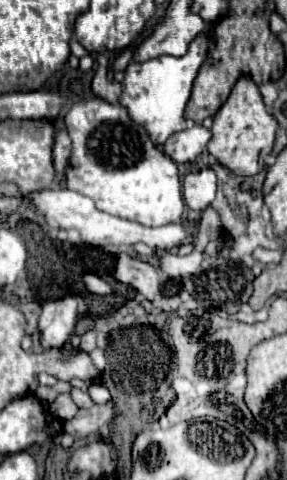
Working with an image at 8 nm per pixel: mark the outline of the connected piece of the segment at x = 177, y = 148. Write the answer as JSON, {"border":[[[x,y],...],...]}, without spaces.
{"border":[[[194,124],[192,128],[170,136],[164,142],[164,154],[176,164],[194,162],[204,152],[208,140],[210,140],[210,130],[206,130],[202,124]]]}

